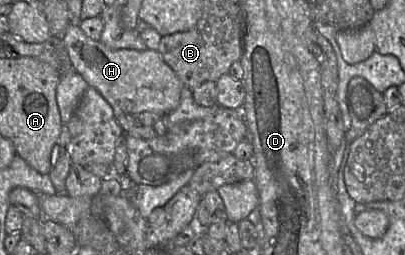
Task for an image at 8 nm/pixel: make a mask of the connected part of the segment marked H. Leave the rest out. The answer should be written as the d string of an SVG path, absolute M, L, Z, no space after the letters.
M70 24L62 40L76 72L104 97L114 114L148 111L165 115L178 107L184 85L157 50L111 49L88 38L78 24Z

